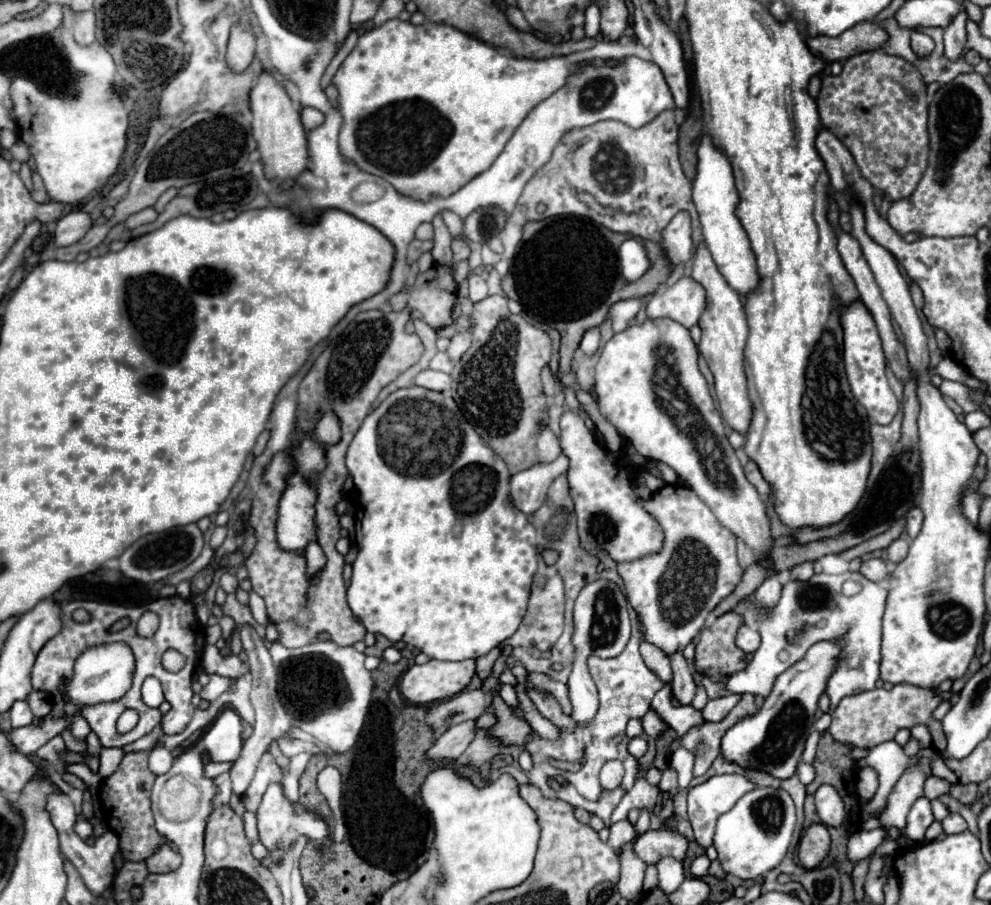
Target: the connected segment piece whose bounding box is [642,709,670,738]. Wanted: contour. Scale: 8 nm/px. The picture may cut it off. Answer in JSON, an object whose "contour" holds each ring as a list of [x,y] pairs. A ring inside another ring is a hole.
{"contour":[[[651,709],[646,713],[646,718],[642,720],[642,726],[650,738],[658,738],[662,732],[670,728],[670,726],[662,726],[662,719]]]}

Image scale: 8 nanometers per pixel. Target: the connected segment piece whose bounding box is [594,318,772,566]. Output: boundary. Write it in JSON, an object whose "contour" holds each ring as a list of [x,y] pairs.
{"contour":[[[646,320],[640,326],[628,326],[624,332],[616,334],[606,346],[600,350],[600,360],[596,366],[596,382],[598,394],[598,408],[602,416],[618,428],[618,432],[632,442],[638,454],[660,460],[674,468],[674,472],[688,480],[692,490],[712,508],[714,516],[730,528],[738,538],[742,538],[756,554],[762,566],[768,566],[764,560],[772,538],[770,538],[770,520],[766,516],[766,506],[760,500],[756,488],[746,480],[742,466],[730,446],[722,418],[714,408],[708,382],[698,370],[698,350],[688,334],[688,330],[674,320]]]}

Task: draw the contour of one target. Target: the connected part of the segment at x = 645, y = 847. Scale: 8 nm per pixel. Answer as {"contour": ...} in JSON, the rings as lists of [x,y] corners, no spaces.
{"contour":[[[668,828],[648,830],[642,836],[638,836],[634,842],[634,852],[646,864],[656,864],[664,856],[674,856],[682,860],[686,854],[686,848],[688,848],[688,840],[682,834],[672,832]]]}

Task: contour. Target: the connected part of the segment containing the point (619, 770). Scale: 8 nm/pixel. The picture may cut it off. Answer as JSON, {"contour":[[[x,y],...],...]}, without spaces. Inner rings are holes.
{"contour":[[[610,760],[602,766],[600,784],[604,786],[604,790],[614,790],[620,786],[622,776],[624,776],[624,766],[618,760]]]}

